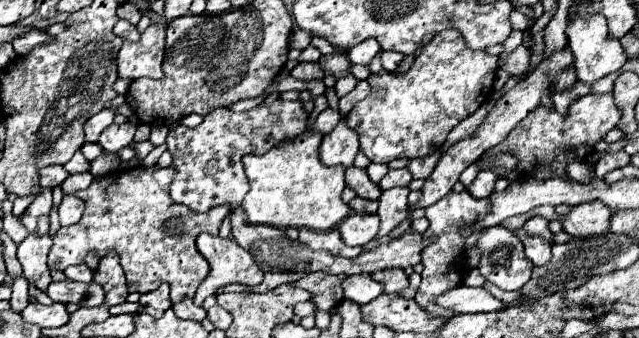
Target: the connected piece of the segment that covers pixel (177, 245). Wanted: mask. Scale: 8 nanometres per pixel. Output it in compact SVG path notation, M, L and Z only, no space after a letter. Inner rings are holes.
M137 166L93 180L87 190L77 192L87 204L81 222L61 228L53 238L49 268L65 270L69 264L81 264L89 250L97 250L99 256L107 250L115 250L121 256L129 292L145 294L167 282L171 286L171 302L193 298L199 284L209 274L209 264L199 254L195 238L201 232L217 234L221 220L231 212L231 206L221 204L207 212L193 212L171 200L169 184L173 178L173 166Z

